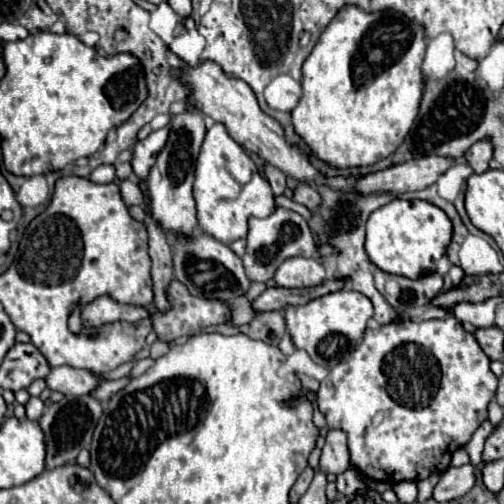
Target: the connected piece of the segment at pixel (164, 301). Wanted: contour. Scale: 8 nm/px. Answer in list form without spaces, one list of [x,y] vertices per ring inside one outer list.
[[[146,216],[146,228],[150,238],[150,258],[152,258],[152,282],[154,282],[154,308],[158,312],[170,310],[170,296],[168,286],[174,280],[174,268],[172,268],[172,246],[168,242],[166,232],[152,220],[152,216]]]

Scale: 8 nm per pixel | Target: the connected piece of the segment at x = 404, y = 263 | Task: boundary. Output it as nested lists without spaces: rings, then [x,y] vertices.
[[[392,200],[390,204],[374,210],[366,224],[366,254],[384,272],[400,274],[406,278],[420,278],[422,274],[436,272],[436,262],[446,254],[452,240],[452,222],[444,210],[426,200]]]

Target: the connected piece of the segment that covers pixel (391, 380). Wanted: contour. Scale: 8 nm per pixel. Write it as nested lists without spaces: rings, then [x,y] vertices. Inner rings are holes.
[[[446,318],[446,320],[426,320],[426,322],[398,322],[390,326],[382,326],[380,330],[366,330],[362,342],[358,344],[358,350],[350,354],[346,362],[340,362],[330,370],[330,374],[320,382],[318,390],[318,408],[326,418],[326,428],[328,430],[342,430],[348,436],[348,450],[350,450],[350,462],[356,466],[358,472],[362,472],[366,478],[376,480],[376,482],[388,482],[388,484],[398,484],[402,480],[424,480],[432,472],[444,472],[450,466],[452,452],[462,448],[470,436],[476,432],[476,428],[486,420],[488,412],[486,406],[494,398],[498,378],[490,370],[490,358],[482,352],[478,346],[476,338],[468,334],[462,324],[456,318]]]

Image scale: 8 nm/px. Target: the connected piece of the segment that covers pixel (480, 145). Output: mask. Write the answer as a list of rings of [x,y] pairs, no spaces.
[[[488,140],[476,142],[474,146],[470,146],[470,150],[464,154],[464,158],[466,158],[466,164],[476,174],[482,174],[482,172],[488,170],[488,162],[492,158],[492,144]]]

